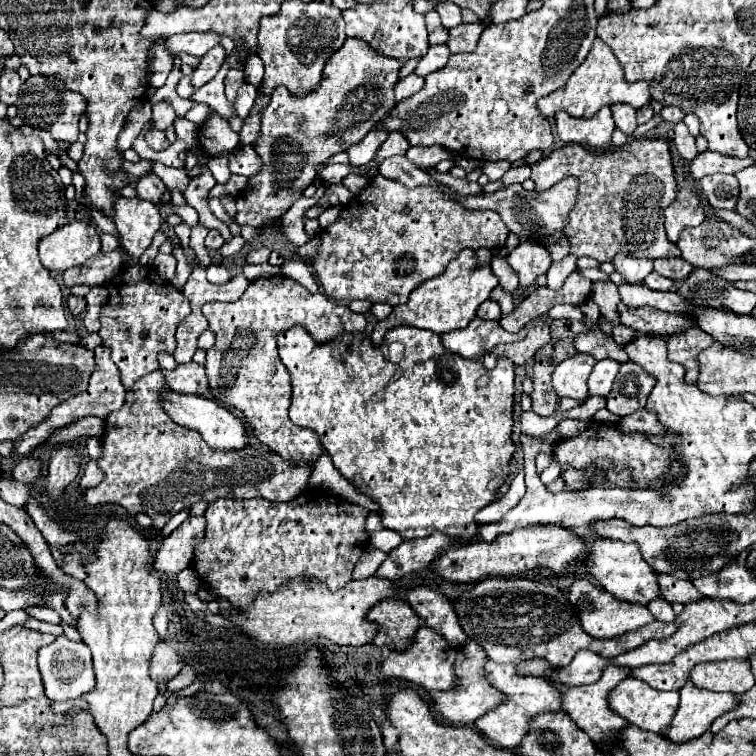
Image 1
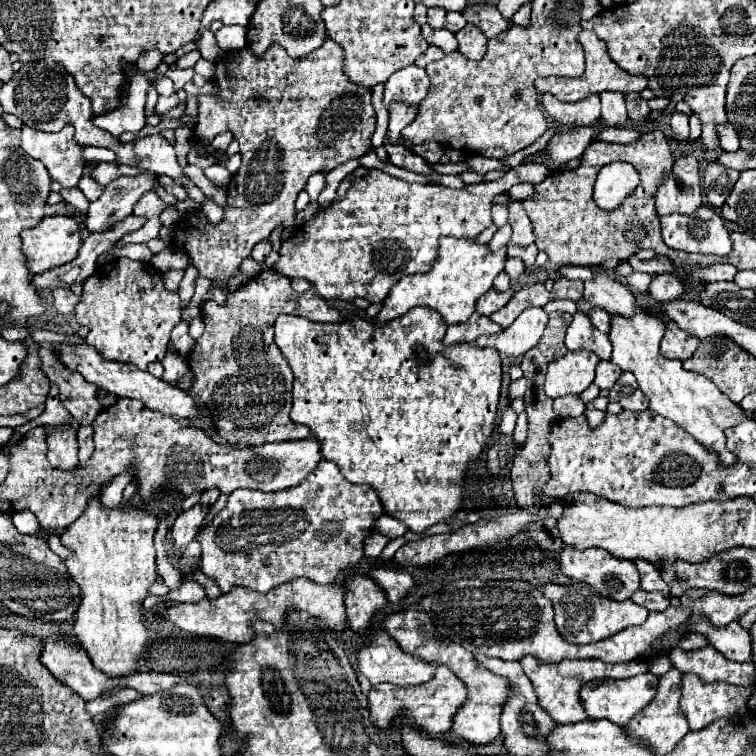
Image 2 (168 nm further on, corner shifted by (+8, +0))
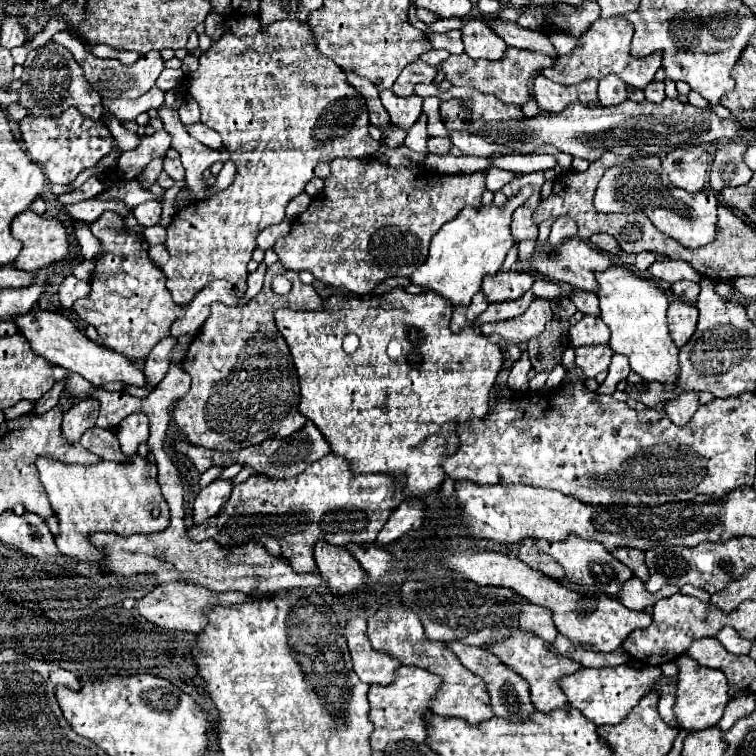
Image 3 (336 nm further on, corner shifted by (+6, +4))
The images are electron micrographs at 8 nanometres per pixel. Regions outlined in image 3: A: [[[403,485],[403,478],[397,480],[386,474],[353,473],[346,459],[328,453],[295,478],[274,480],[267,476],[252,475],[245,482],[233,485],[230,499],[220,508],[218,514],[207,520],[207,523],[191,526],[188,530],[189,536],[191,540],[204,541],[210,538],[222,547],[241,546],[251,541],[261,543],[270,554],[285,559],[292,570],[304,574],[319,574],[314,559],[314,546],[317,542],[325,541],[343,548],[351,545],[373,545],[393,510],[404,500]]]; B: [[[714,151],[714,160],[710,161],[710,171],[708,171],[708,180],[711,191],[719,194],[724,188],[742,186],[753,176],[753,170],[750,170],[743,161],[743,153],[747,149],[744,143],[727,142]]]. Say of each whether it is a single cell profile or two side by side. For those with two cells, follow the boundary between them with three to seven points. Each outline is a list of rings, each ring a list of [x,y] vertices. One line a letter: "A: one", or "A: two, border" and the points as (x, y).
A: one
B: one

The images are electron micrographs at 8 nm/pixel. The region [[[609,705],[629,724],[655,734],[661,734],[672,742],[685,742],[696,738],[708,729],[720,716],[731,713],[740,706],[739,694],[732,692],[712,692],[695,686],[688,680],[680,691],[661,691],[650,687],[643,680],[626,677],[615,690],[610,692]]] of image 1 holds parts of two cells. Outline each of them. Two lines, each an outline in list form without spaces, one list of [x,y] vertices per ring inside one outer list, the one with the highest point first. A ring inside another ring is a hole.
[[[626,677],[615,690],[610,692],[609,705],[612,710],[622,716],[629,724],[655,734],[664,735],[671,729],[671,722],[679,706],[679,691],[661,691],[650,687],[643,680]]]
[[[688,680],[679,691],[679,706],[671,722],[671,729],[664,733],[672,742],[685,742],[696,738],[720,716],[736,711],[740,706],[739,694],[712,692],[695,686]]]

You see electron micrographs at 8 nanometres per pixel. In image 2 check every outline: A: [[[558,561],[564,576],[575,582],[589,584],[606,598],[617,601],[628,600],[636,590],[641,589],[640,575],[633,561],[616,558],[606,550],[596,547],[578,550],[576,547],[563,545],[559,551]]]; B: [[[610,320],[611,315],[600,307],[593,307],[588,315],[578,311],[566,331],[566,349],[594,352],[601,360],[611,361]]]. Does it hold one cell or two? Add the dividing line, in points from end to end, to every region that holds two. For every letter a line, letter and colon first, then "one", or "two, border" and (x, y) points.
A: one
B: two, border (587, 315), (596, 327), (607, 334)

